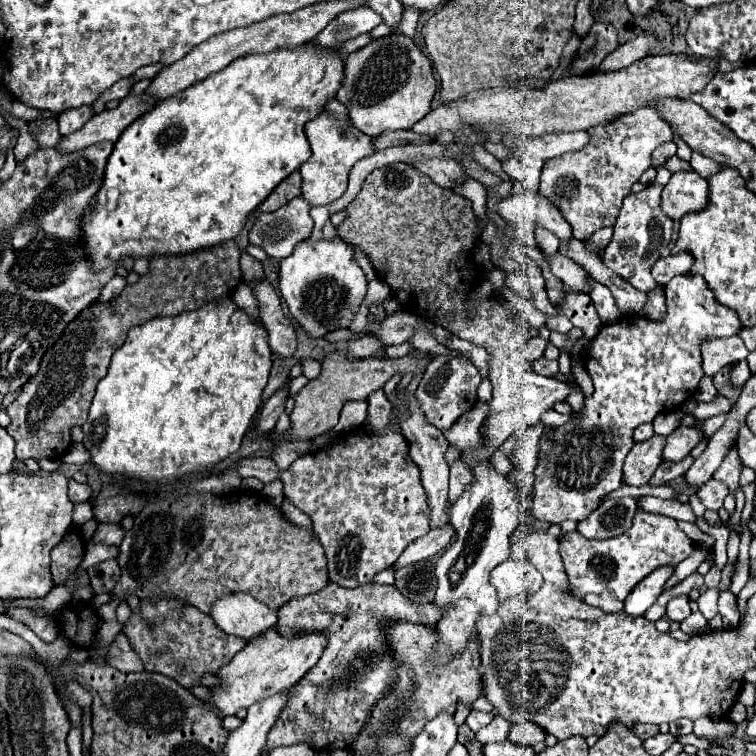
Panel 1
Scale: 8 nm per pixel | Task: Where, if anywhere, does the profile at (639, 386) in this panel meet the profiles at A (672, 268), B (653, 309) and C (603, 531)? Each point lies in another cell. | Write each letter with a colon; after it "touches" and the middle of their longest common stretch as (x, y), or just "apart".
A: touches (675, 275)
B: touches (665, 309)
C: touches (590, 513)

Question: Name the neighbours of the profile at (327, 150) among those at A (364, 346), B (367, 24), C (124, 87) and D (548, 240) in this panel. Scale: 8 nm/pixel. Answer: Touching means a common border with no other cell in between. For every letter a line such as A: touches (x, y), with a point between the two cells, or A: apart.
A: apart
B: apart
C: apart
D: apart

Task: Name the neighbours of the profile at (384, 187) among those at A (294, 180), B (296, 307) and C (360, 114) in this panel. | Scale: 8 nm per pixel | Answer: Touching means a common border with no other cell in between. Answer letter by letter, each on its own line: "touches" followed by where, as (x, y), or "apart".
A: apart
B: touches (346, 241)
C: apart

